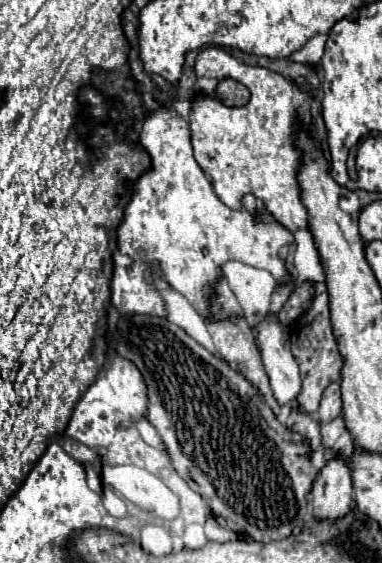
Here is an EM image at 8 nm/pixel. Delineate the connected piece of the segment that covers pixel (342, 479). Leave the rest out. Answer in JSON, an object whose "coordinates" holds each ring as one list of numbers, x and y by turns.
{"coordinates":[[328,460,320,470,312,488,314,518,318,520,342,520,352,508,352,482,350,470,342,460]]}

